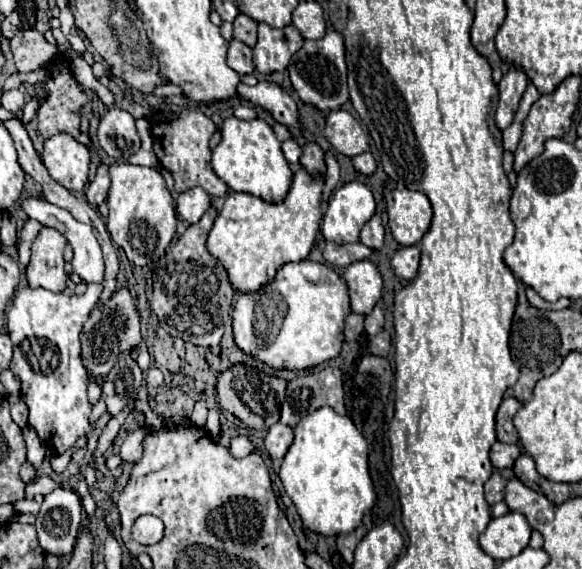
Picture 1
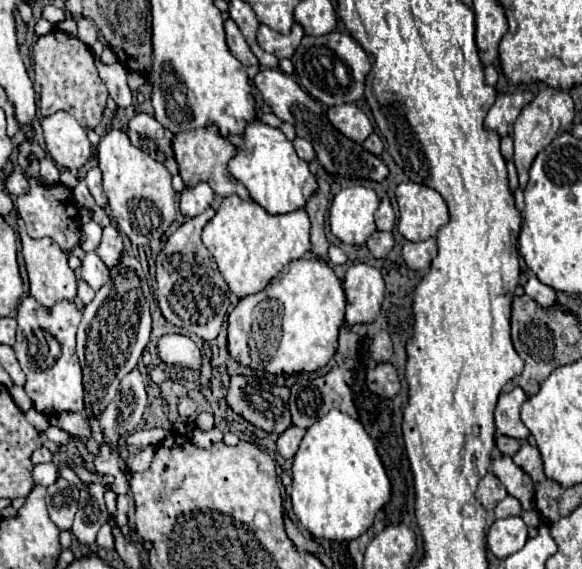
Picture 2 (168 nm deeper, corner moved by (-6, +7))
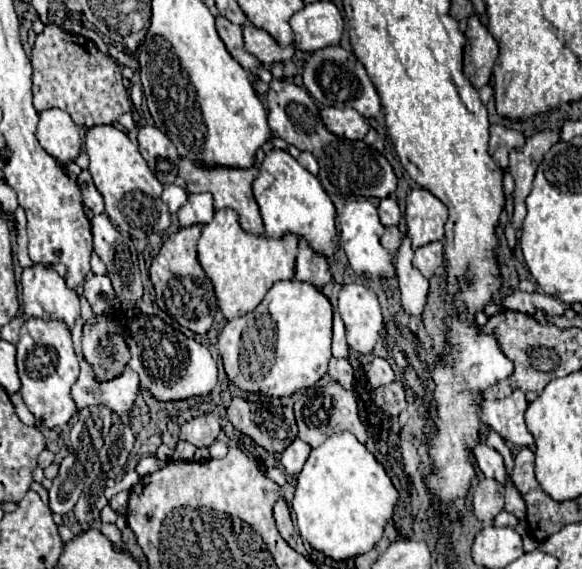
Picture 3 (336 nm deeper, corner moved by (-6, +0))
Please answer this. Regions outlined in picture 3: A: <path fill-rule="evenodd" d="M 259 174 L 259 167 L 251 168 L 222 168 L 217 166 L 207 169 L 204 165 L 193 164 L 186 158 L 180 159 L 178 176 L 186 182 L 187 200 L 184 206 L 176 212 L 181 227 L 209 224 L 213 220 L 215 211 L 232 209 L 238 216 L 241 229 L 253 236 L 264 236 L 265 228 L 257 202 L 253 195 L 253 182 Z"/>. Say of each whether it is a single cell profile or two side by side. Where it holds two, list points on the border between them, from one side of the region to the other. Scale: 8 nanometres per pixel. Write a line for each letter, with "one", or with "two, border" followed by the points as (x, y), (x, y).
A: two, border (188, 193), (208, 192), (212, 196), (215, 210)

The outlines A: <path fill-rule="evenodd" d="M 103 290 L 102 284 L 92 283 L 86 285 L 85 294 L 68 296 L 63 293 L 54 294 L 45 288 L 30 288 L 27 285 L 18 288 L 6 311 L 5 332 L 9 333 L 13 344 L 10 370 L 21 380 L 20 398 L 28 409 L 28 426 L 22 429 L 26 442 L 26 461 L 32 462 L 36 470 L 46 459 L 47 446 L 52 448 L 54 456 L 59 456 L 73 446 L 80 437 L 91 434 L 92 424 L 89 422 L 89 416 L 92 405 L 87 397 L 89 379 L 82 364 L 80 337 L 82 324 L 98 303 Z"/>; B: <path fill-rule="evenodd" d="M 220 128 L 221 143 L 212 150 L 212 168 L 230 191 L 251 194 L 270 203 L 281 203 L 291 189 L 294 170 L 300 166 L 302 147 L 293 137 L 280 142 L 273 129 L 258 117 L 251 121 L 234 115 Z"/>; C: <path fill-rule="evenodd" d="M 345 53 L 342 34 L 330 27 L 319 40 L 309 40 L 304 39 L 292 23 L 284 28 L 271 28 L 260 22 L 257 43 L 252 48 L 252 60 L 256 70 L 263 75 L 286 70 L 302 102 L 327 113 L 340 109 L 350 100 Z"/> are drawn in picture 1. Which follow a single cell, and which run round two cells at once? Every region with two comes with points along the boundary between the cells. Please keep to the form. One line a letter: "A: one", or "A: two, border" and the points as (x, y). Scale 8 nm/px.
A: two, border (28, 425), (35, 430), (47, 445)
B: two, border (282, 142), (282, 153), (293, 170)
C: two, border (304, 39), (300, 47), (292, 55), (286, 65), (286, 69)

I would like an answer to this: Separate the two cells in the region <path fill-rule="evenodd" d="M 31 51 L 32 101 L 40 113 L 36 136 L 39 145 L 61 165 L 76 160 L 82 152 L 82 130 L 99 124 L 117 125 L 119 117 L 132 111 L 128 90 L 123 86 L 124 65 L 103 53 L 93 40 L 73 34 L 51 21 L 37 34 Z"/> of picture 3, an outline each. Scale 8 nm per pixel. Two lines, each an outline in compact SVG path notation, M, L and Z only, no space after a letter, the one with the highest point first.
M51 21L37 34L31 51L32 101L38 113L49 108L68 112L75 125L85 130L99 124L117 125L119 117L132 111L128 90L123 86L124 65L103 53L93 40L73 34Z
M49 108L40 112L36 136L39 145L61 165L76 160L84 145L81 128L61 108Z

